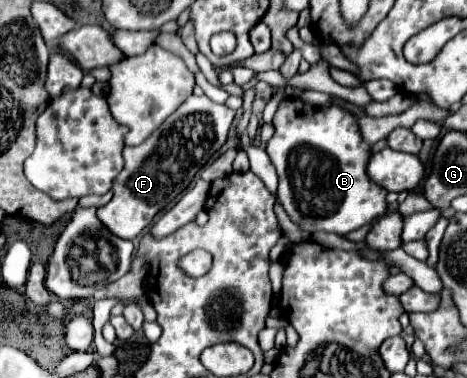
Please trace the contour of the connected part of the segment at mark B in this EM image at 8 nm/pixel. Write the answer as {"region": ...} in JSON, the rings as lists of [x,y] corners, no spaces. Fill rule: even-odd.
{"region":[[[287,97],[279,103],[279,109],[273,117],[275,135],[267,143],[267,155],[279,177],[277,199],[291,217],[307,233],[327,231],[345,235],[363,225],[369,225],[389,213],[387,189],[381,189],[367,175],[367,161],[371,157],[369,143],[361,137],[361,129],[357,125],[357,117],[341,105],[329,103],[323,107],[315,107],[299,97]]]}

